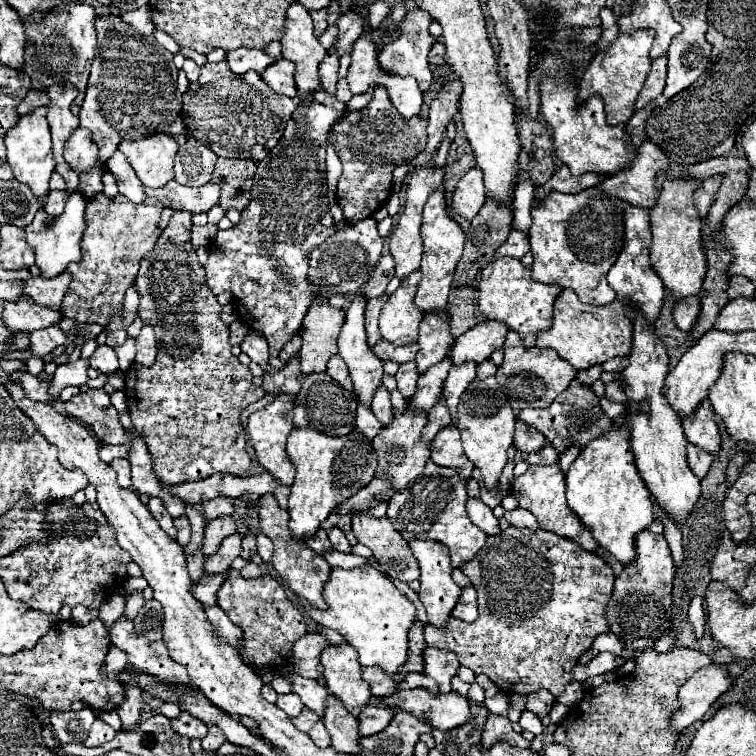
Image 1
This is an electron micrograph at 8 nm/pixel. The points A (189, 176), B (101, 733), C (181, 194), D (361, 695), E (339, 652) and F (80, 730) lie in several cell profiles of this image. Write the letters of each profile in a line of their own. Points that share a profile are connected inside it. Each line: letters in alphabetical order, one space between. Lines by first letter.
A
B
C
D E
F

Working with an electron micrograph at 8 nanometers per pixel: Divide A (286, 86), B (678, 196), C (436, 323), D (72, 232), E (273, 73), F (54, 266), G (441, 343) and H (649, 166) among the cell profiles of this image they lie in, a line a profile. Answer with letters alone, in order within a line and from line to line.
A E
B
C G
D F
H

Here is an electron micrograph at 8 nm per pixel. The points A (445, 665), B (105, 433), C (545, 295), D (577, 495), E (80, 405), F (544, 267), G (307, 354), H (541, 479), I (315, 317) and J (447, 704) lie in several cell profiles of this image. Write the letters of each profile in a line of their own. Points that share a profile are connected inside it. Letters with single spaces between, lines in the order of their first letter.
A
B E
C
D
F
G I
H
J

